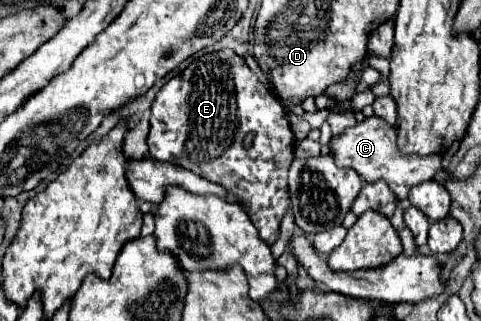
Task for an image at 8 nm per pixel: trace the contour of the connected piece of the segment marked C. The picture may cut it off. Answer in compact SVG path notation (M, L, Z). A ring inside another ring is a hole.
M368 117L354 127L342 131L330 141L330 155L334 155L334 161L338 167L350 167L354 169L366 183L376 183L378 179L386 181L390 185L390 191L398 199L406 199L408 191L422 183L430 181L440 169L442 169L442 155L400 155L396 145L396 127L388 125L380 117Z

